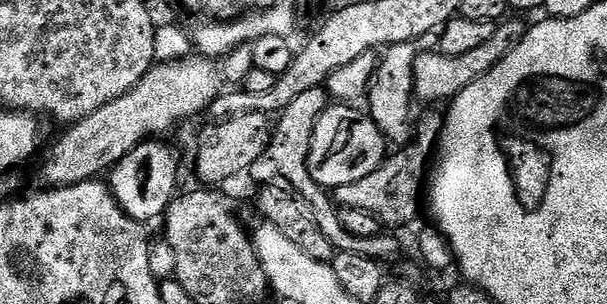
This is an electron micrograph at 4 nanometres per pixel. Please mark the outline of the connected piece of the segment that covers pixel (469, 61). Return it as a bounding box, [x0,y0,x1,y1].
[413,17,528,105]

